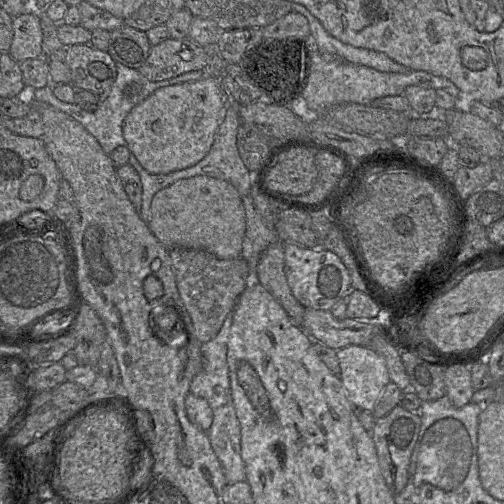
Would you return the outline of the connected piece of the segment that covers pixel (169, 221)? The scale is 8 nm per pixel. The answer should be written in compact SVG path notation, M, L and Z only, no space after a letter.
M194 176L180 179L153 196L148 227L168 250L201 249L222 259L233 259L241 256L246 214L232 184L209 176Z

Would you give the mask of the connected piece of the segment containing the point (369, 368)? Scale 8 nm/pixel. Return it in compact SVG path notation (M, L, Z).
M348 345L336 352L340 365L339 378L349 401L357 410L372 412L384 387L390 382L385 360L369 346Z

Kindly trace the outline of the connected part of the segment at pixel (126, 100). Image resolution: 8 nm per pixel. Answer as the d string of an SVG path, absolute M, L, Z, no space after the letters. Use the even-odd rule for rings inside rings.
M116 63L116 68L117 76L111 90L107 95L99 95L102 97L102 103L100 107L94 112L87 112L81 109L75 103L69 104L59 100L53 93L52 85L48 85L40 89L29 90L29 95L27 96L28 99L46 103L74 118L76 121L81 123L83 127L98 141L104 152L107 155L110 155L117 147L126 146L126 140L123 137L123 122L129 112L136 105L140 104L159 88L189 81L197 81L207 76L206 70L195 70L186 72L170 79L152 82L147 80L141 73L139 73L138 70L128 68L121 63ZM128 85L139 85L140 93L135 96L126 96L125 88Z

